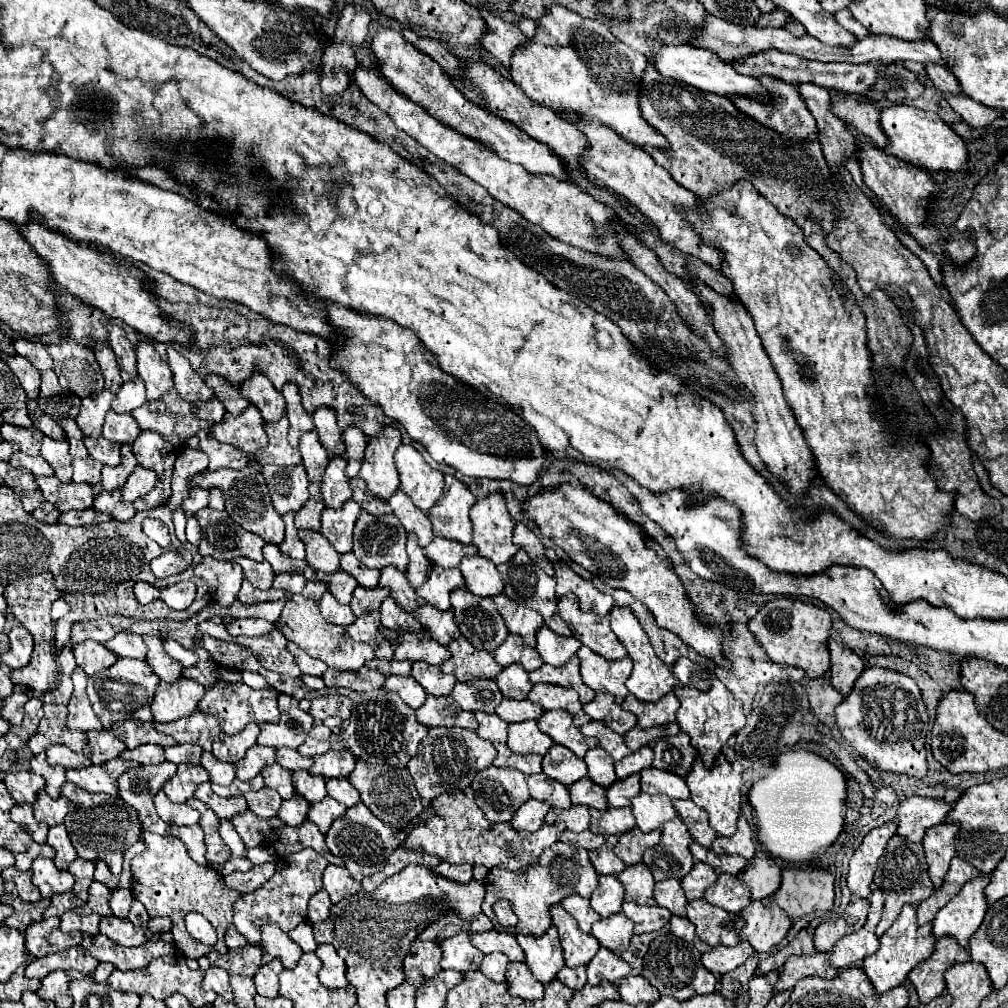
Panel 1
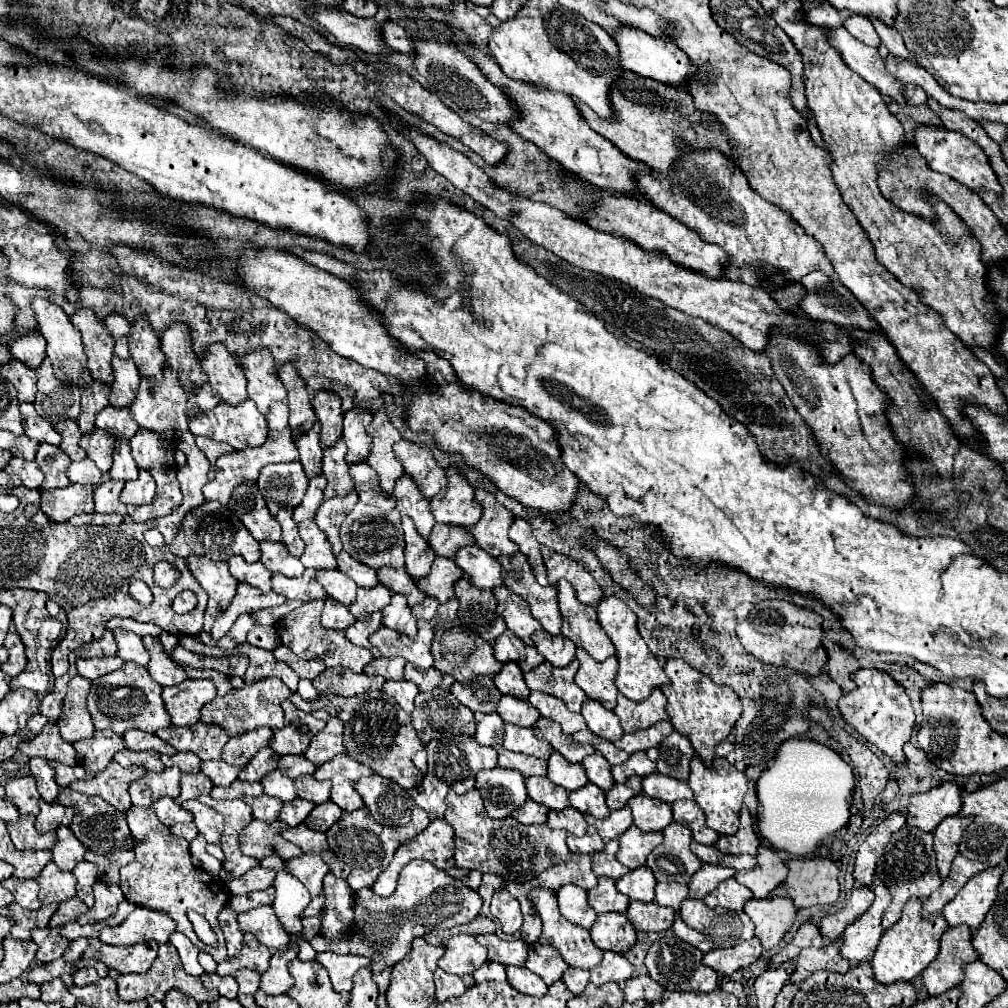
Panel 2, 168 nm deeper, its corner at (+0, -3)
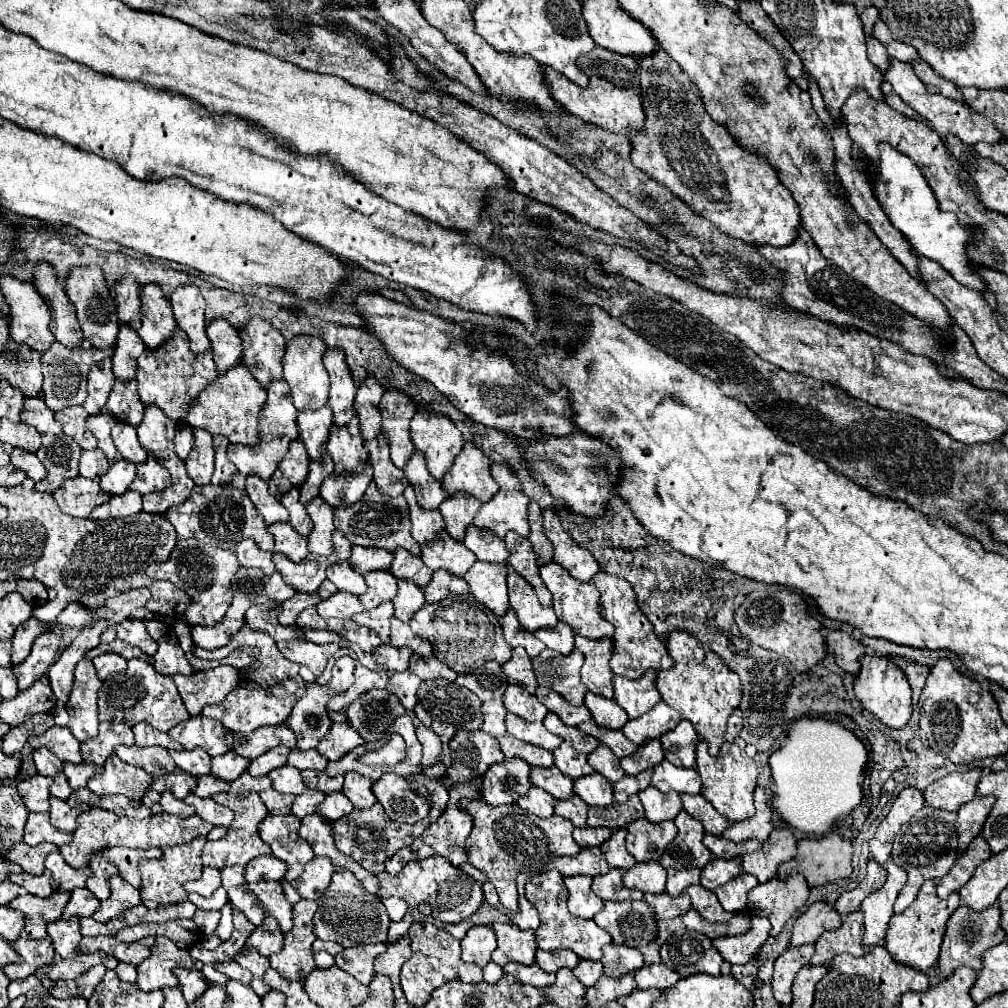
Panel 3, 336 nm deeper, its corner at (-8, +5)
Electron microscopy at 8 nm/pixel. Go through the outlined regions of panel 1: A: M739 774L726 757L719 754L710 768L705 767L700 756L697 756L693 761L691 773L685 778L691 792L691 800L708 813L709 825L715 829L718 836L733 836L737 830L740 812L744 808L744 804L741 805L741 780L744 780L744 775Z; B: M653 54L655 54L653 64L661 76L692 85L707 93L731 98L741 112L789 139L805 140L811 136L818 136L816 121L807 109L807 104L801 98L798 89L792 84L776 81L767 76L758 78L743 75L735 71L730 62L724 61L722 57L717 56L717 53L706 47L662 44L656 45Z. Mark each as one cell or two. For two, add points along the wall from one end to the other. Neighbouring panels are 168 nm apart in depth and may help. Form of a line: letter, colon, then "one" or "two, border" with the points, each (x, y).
A: one
B: two, border (760, 78), (773, 95), (771, 103), (759, 103), (741, 95), (729, 97)

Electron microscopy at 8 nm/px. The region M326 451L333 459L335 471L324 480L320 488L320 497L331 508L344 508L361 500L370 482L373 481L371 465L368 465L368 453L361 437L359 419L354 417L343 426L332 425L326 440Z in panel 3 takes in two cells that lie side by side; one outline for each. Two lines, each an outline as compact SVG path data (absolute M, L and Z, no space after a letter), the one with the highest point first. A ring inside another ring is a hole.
M357 417L343 426L332 425L326 451L333 459L335 474L358 473L368 466L368 453Z
M371 465L358 473L331 474L324 480L320 488L320 497L331 508L344 508L361 500L370 482L373 481Z

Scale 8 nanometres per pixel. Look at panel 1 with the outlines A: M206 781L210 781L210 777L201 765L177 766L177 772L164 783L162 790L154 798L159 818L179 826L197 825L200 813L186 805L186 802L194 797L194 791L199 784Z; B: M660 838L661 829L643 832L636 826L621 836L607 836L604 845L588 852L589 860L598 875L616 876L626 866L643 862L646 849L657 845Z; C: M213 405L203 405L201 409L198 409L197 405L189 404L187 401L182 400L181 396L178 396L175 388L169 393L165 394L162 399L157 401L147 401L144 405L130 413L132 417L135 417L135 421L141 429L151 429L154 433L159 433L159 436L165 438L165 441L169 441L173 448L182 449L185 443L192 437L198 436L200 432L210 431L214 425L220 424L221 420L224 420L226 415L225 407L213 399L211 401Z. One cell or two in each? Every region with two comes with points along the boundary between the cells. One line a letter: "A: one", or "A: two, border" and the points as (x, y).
A: two, border (161, 790), (175, 802), (185, 804)
B: two, border (618, 836), (613, 845), (613, 851), (626, 865)
C: one

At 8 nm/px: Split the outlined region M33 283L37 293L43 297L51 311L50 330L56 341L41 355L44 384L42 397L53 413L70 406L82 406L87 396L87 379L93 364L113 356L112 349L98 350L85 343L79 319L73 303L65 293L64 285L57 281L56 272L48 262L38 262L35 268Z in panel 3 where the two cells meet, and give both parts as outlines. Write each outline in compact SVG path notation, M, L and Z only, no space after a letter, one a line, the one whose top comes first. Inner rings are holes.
M38 262L33 283L51 311L50 330L56 341L69 349L81 348L85 341L76 310L65 293L64 285L57 281L56 272L48 262Z
M55 341L45 353L41 355L44 384L42 397L45 404L53 413L70 406L82 406L87 396L87 379L93 364L113 356L112 349L98 350L90 344L83 344L81 348L69 349Z

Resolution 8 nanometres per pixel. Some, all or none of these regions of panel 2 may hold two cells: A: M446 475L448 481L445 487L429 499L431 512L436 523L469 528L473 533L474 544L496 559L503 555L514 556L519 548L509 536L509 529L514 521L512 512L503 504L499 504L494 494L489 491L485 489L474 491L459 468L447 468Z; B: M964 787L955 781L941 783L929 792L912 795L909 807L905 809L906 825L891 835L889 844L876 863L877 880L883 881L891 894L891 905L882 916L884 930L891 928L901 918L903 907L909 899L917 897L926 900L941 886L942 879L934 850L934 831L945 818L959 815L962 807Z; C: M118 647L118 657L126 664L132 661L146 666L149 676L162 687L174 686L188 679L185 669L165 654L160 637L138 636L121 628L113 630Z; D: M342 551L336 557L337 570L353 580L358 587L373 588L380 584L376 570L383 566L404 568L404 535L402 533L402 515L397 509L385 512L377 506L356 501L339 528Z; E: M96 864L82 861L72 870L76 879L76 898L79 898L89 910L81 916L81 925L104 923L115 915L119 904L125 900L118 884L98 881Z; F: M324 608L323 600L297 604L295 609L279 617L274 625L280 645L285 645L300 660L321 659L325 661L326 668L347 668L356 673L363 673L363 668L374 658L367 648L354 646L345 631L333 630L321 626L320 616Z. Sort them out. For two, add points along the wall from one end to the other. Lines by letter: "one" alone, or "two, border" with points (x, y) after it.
A: two, border (476, 491), (474, 495), (482, 507), (482, 511), (479, 519), (469, 528)
B: two, border (906, 825), (913, 825), (924, 831), (933, 831)
C: two, border (142, 637), (142, 644), (149, 654), (147, 666)
D: two, border (342, 551), (344, 550), (355, 559), (366, 563), (375, 571)
E: two, border (97, 880), (91, 886), (94, 903), (89, 908)
F: one

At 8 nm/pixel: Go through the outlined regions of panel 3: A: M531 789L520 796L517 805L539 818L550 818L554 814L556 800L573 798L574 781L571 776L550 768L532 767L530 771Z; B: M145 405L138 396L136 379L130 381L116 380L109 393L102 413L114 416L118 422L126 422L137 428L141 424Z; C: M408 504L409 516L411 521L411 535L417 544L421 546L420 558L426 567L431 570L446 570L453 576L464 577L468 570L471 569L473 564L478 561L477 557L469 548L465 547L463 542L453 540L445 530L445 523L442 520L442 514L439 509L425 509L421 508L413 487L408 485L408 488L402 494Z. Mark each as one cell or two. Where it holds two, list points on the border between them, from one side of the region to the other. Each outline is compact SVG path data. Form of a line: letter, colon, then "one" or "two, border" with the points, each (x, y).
A: two, border (532, 785), (548, 791), (556, 799)
B: one
C: two, border (444, 530), (428, 544), (421, 546)

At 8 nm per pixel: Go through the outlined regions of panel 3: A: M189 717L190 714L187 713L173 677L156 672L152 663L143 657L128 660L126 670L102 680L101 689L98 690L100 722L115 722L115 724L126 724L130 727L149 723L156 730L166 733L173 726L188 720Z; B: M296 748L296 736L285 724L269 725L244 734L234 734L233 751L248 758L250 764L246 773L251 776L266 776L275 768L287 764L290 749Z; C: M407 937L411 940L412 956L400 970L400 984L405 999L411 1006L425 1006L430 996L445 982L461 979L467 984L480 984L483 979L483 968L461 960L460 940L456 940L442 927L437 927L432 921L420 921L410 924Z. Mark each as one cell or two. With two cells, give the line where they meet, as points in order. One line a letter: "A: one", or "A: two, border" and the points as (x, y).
A: one
B: two, border (290, 748), (284, 745), (277, 745), (249, 760)
C: one

